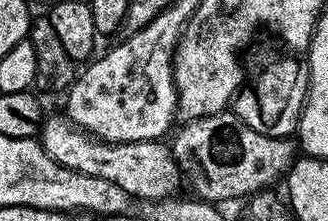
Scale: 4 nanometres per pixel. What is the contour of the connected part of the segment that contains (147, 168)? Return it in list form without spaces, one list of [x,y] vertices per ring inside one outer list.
[[[60,115],[49,116],[45,120],[38,140],[59,165],[70,167],[82,175],[98,175],[102,179],[110,179],[118,183],[118,187],[122,187],[122,191],[126,191],[132,199],[154,201],[171,198],[177,192],[175,189],[182,185],[182,174],[172,157],[171,148],[160,139],[130,143],[101,141],[99,137],[85,133],[69,121],[67,116]]]

